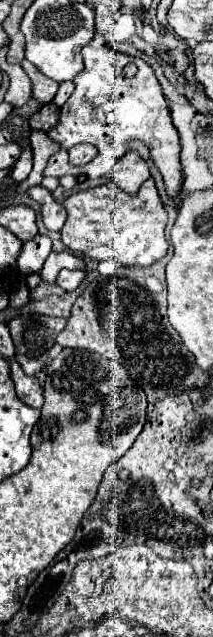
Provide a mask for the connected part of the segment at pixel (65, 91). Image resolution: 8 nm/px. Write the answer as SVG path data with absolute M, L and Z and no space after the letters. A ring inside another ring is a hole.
M73 81L61 83L61 85L59 85L59 91L57 91L57 95L55 95L55 99L53 99L53 101L55 101L57 105L63 105L63 103L71 97L71 93L73 93L73 91L75 91L75 83L73 83Z

